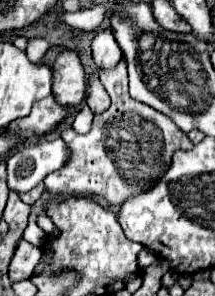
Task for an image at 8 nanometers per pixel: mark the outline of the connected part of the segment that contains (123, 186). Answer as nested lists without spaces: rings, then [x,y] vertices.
[[[124,60],[110,70],[100,68],[98,76],[112,104],[102,114],[94,114],[88,134],[76,134],[74,128],[62,130],[60,138],[70,146],[70,160],[66,168],[48,174],[44,184],[54,196],[102,196],[108,204],[118,206],[122,200],[152,188],[170,168],[174,150],[190,150],[192,142],[168,116],[130,98]]]

